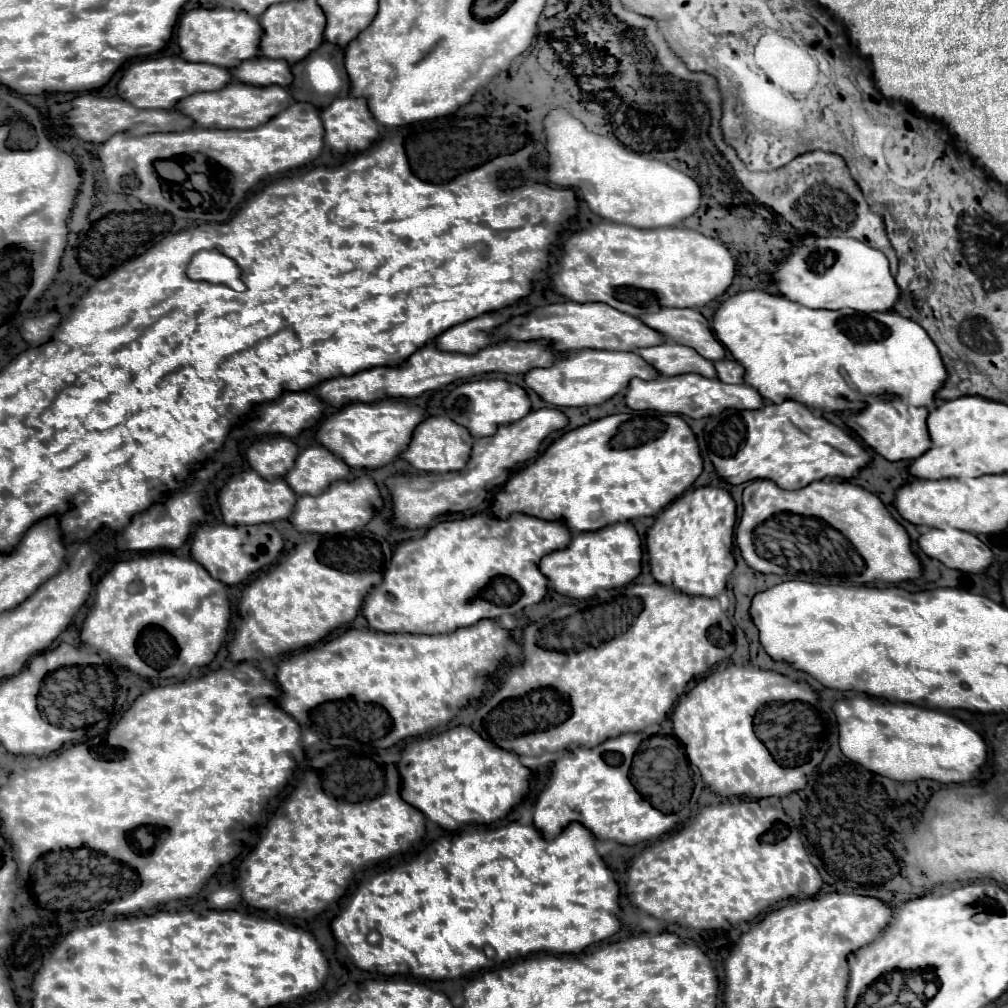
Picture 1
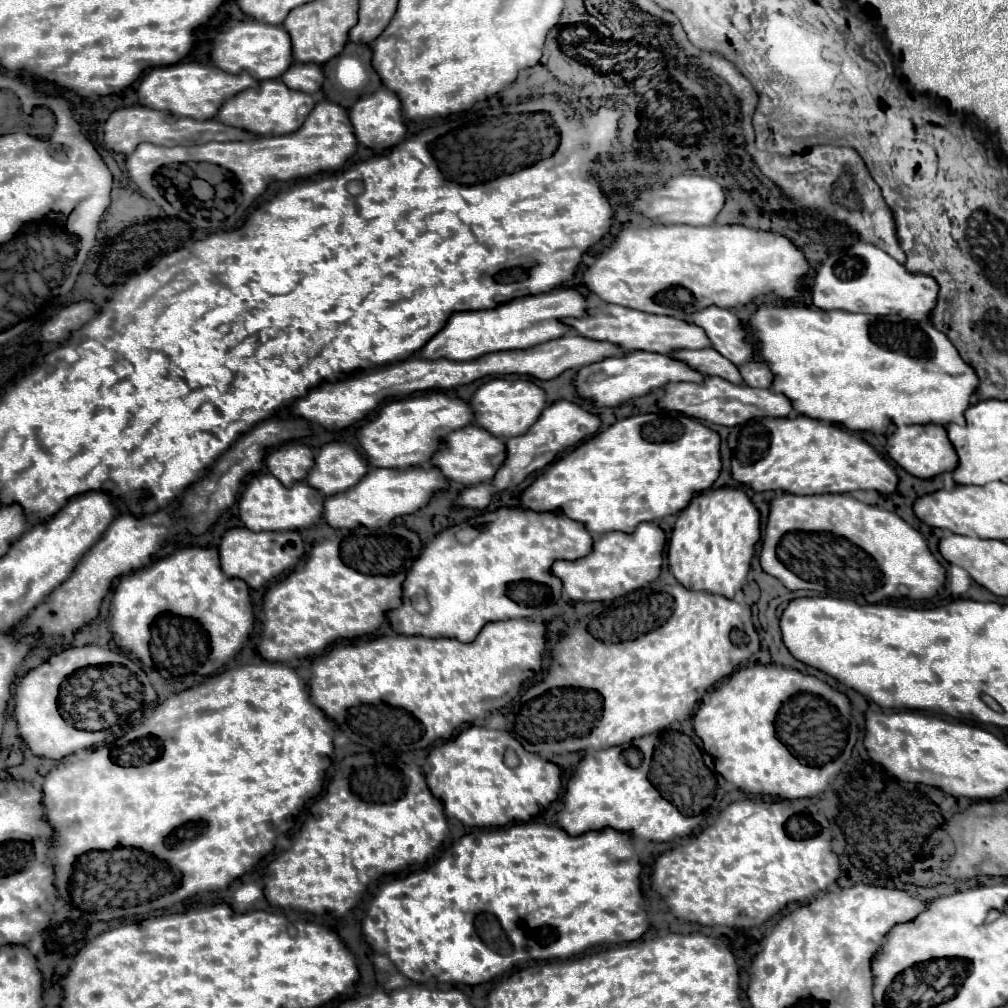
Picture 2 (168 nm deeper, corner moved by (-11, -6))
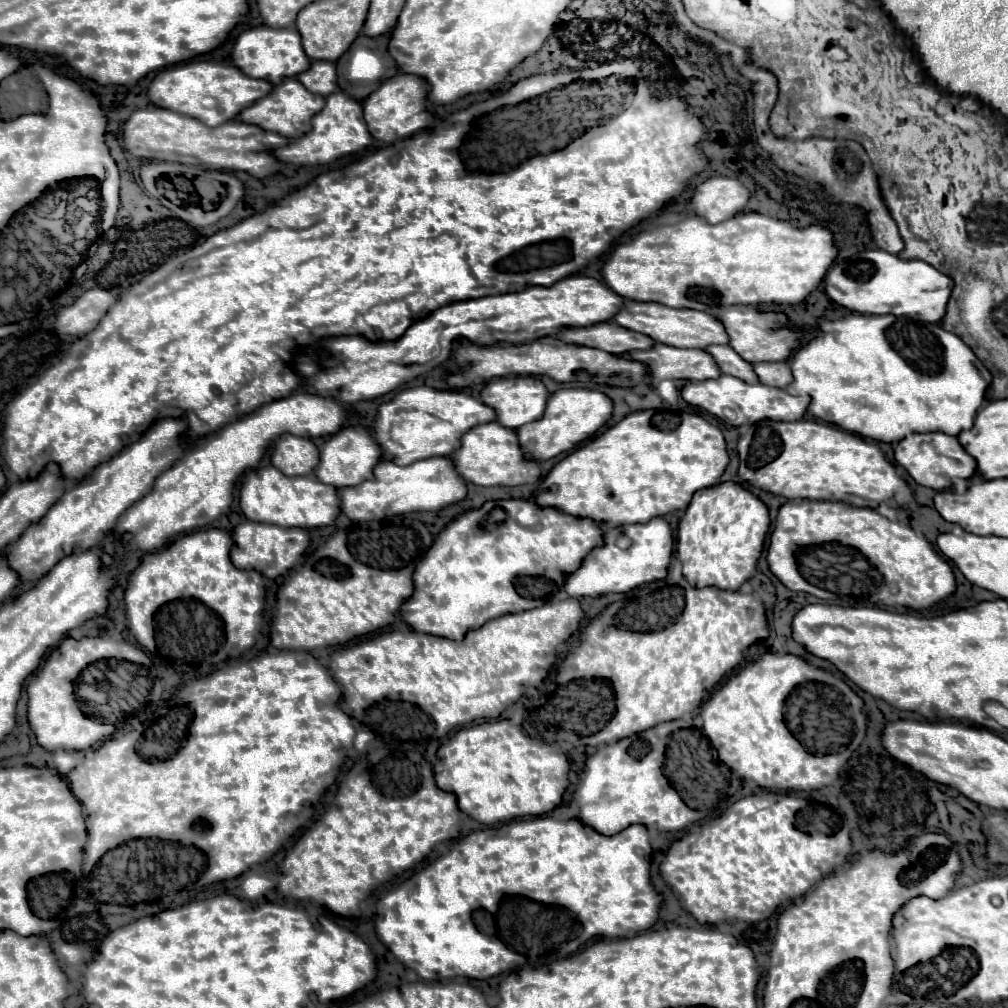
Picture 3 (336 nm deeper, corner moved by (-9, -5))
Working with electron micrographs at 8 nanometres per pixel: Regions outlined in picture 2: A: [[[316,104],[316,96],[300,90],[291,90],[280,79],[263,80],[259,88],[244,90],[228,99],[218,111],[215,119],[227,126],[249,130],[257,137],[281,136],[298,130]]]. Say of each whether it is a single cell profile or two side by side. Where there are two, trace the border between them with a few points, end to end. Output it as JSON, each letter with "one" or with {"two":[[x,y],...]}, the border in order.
{"A":"one"}

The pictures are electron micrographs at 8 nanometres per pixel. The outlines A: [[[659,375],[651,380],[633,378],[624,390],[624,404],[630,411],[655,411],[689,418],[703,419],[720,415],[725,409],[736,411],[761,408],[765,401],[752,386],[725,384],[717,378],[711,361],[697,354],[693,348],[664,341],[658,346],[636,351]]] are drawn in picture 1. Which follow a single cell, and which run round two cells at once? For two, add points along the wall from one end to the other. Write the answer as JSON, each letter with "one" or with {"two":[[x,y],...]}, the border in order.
{"A":{"two":[[659,376],[691,372],[698,373],[704,377],[716,377]]}}

